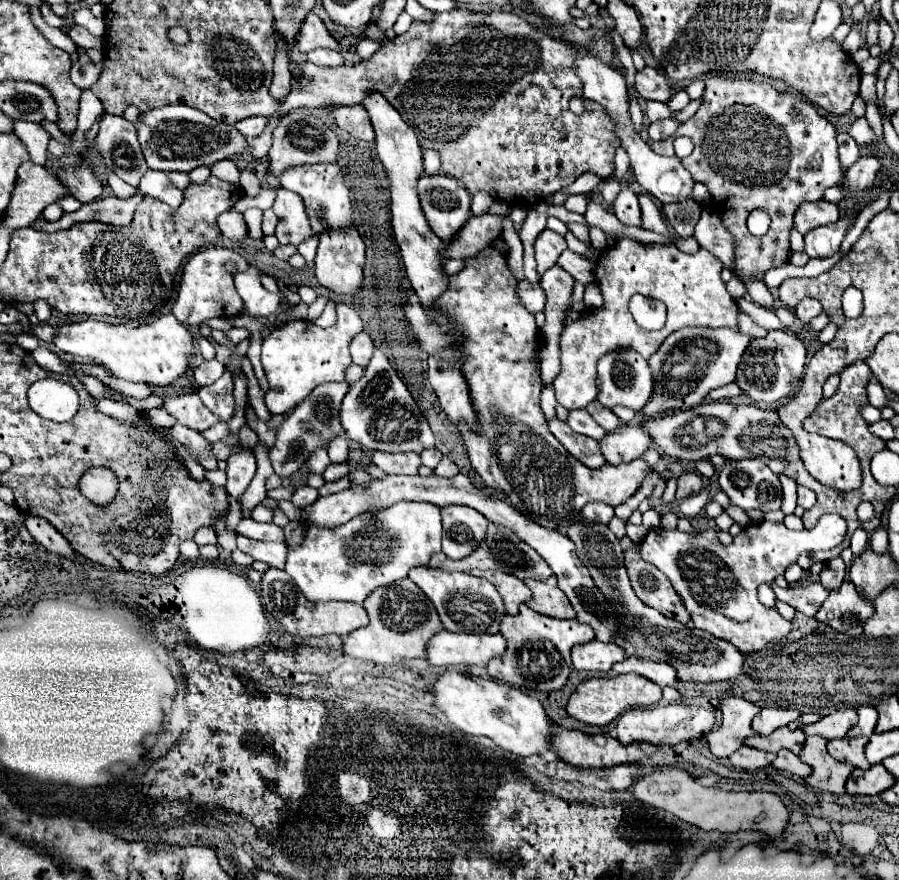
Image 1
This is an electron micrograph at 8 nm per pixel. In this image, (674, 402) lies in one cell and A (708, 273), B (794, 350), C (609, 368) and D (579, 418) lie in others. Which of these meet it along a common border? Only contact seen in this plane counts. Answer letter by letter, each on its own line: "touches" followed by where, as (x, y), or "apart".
A: touches (692, 325)
B: touches (740, 359)
C: touches (652, 382)
D: apart

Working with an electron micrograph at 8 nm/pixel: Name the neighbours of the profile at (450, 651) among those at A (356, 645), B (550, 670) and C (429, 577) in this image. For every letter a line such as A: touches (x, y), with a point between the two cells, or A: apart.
A: touches (430, 639)
B: touches (504, 651)
C: touches (470, 633)

